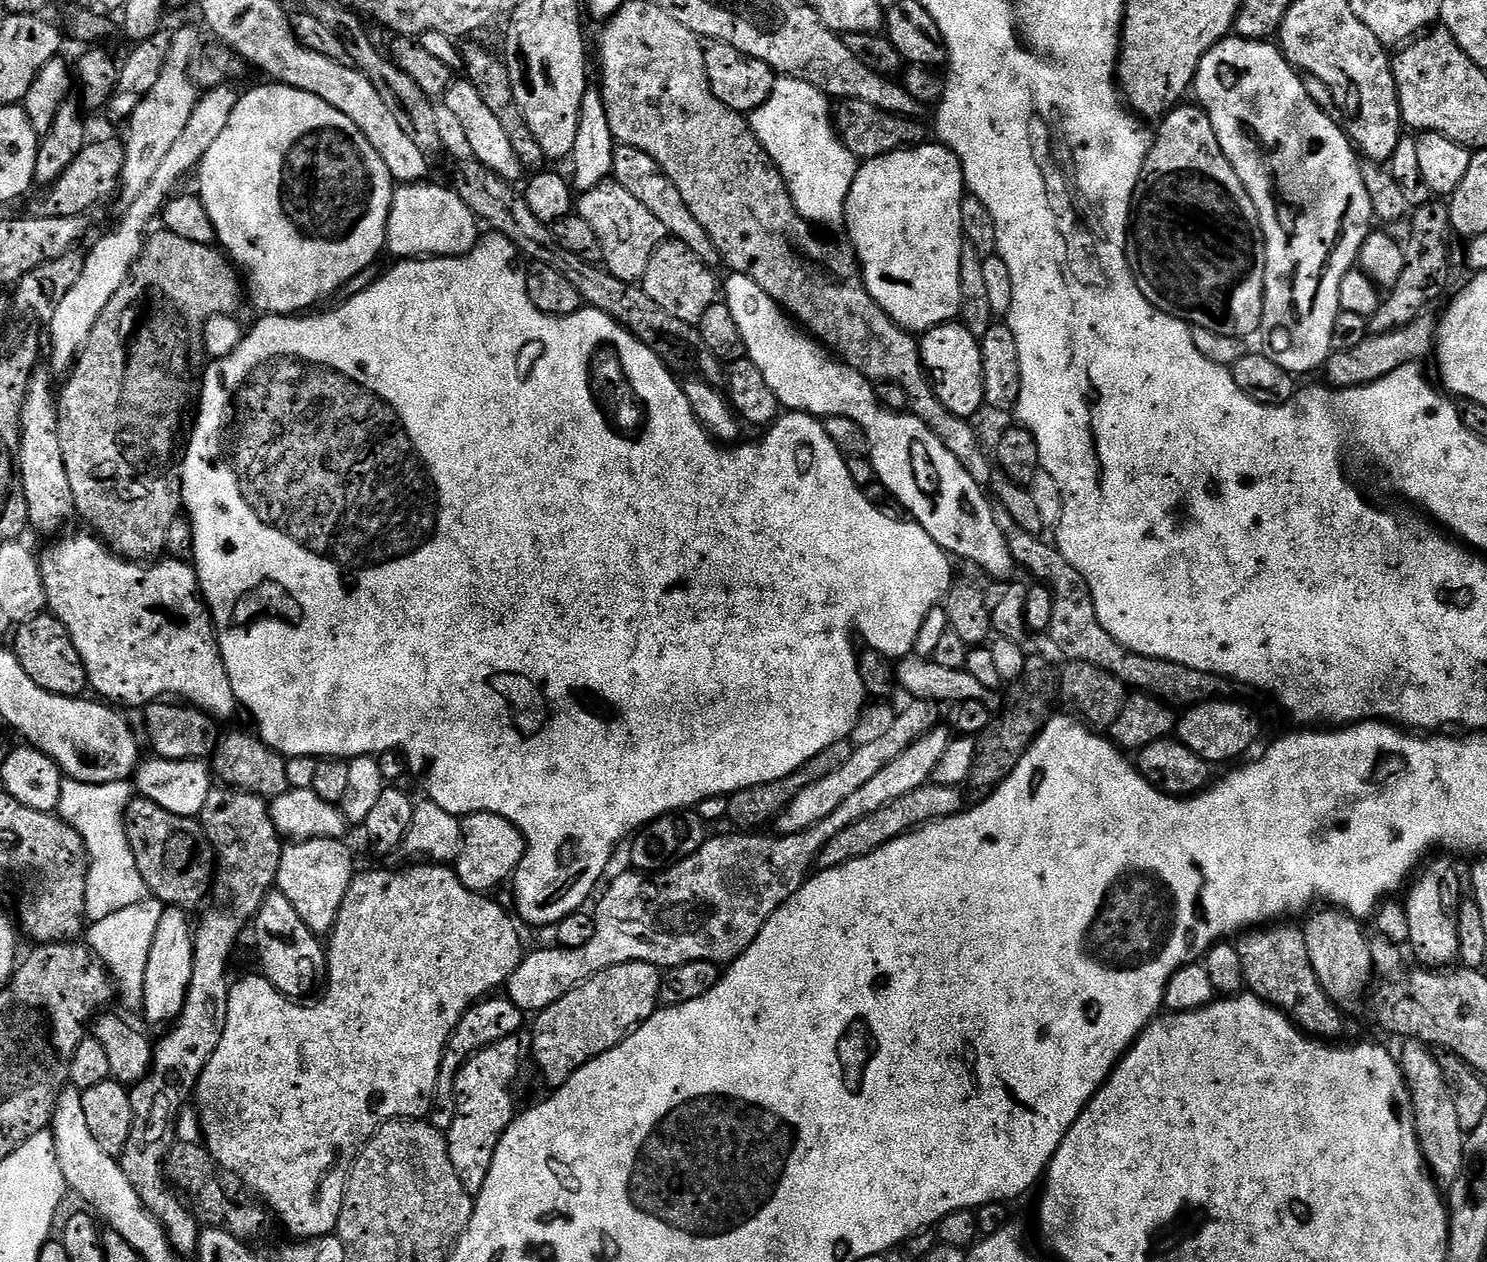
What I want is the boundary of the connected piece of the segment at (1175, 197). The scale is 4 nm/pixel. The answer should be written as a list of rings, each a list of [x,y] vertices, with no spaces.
[[[1200,106],[1184,107],[1173,108],[1159,121],[1160,128],[1155,129],[1156,140],[1136,187],[1134,223],[1131,225],[1136,235],[1134,272],[1157,308],[1187,320],[1193,329],[1205,328],[1216,335],[1255,337],[1264,313],[1266,270],[1260,215],[1234,166],[1222,152],[1207,112]]]

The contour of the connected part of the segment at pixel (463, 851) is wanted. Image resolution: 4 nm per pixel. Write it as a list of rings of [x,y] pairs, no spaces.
[[[472,812],[462,820],[462,843],[460,851],[454,861],[454,871],[458,879],[472,892],[481,894],[491,893],[491,888],[496,888],[504,879],[511,877],[517,866],[520,865],[522,855],[522,833],[506,818],[498,814],[485,812]]]

